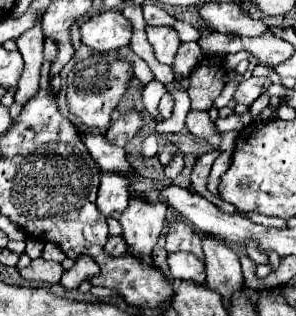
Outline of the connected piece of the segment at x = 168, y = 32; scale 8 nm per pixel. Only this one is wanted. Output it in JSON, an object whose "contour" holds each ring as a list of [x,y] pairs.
{"contour":[[[147,26],[147,38],[153,46],[156,59],[173,70],[174,59],[179,48],[179,34],[171,26]]]}

